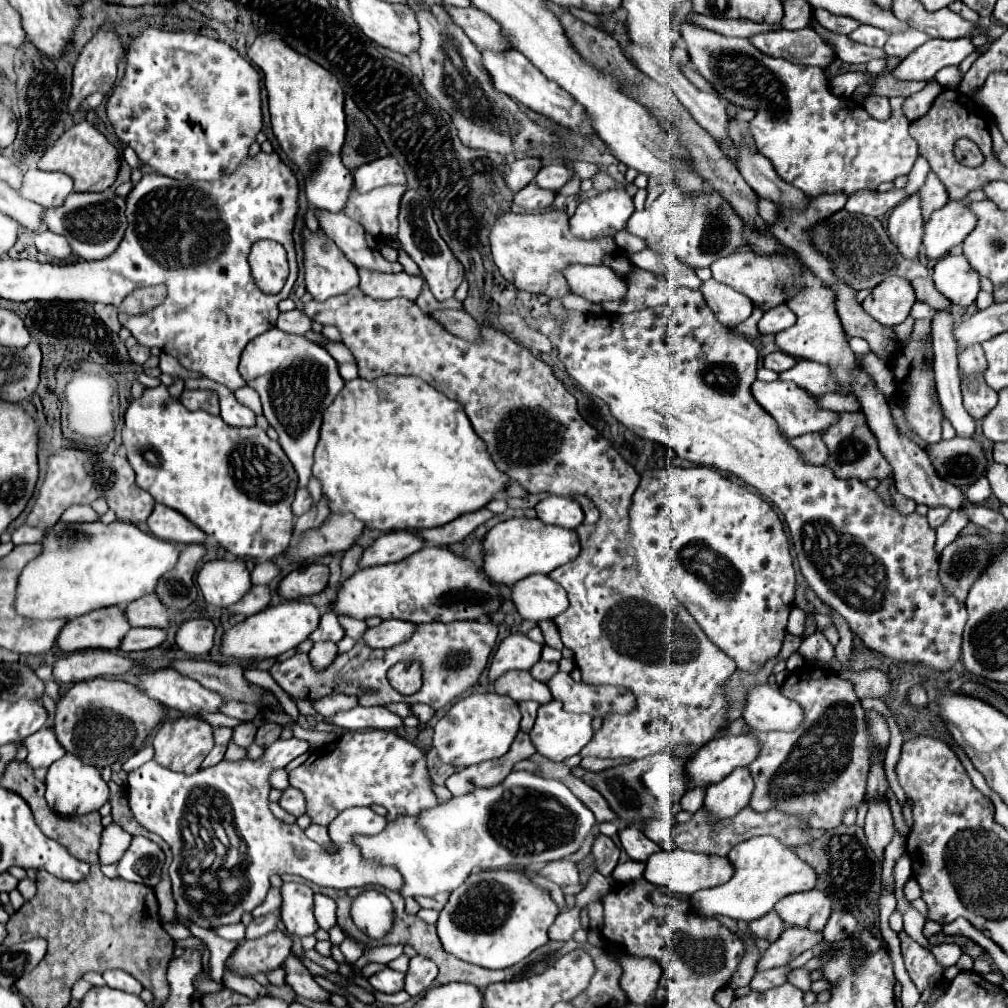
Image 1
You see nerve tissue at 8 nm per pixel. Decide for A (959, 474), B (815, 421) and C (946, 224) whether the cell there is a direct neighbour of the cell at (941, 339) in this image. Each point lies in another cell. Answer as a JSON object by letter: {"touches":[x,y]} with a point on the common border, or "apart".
{"A":{"touches":[966,437]},"B":"apart","C":"apart"}

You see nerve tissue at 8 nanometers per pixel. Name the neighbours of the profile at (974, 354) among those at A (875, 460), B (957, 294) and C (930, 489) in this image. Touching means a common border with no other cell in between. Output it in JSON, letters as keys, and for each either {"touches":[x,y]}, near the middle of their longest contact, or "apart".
{"A":"apart","B":"apart","C":"apart"}

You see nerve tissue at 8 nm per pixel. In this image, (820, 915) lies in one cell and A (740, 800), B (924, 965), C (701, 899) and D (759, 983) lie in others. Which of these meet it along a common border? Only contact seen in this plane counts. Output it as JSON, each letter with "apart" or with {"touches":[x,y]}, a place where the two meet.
{"A":"apart","B":"apart","C":{"touches":[793,893]},"D":"apart"}

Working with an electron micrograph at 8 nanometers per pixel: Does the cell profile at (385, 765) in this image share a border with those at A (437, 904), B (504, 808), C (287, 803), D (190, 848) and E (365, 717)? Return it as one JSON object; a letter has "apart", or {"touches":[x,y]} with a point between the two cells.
{"A":"apart","B":{"touches":[414,814]},"C":{"touches":[303,794]},"D":{"touches":[348,808]},"E":{"touches":[373,728]}}

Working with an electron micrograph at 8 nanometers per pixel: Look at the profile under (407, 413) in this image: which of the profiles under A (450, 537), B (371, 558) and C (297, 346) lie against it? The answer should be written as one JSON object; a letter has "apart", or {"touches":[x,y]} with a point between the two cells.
{"A":{"touches":[452,520]},"B":{"touches":[400,529]},"C":{"touches":[320,427]}}

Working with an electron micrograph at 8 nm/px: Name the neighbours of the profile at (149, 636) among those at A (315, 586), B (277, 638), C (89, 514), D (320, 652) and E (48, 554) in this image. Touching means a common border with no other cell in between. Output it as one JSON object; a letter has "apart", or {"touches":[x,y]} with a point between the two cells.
{"A":"apart","B":"apart","C":"apart","D":"apart","E":"apart"}

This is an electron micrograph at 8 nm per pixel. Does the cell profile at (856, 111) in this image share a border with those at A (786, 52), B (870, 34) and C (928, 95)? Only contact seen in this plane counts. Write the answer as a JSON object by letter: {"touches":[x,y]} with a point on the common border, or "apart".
{"A":{"touches":[782,57]},"B":"apart","C":{"touches":[903,111]}}

